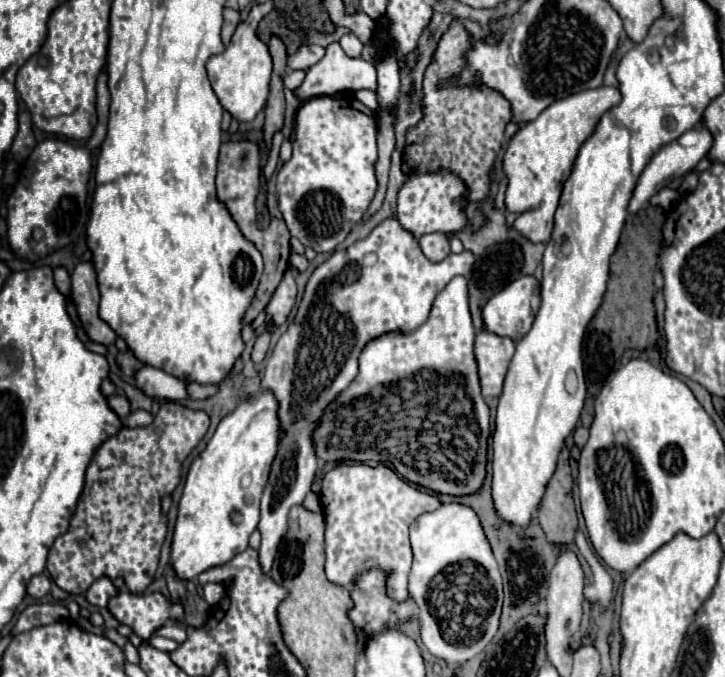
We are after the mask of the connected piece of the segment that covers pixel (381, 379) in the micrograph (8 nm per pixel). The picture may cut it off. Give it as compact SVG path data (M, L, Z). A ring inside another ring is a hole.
M455 276L455 280L451 280L435 298L433 310L423 326L411 334L387 334L367 344L363 356L359 356L359 376L355 378L355 384L351 384L351 388L347 388L343 396L339 396L339 400L327 408L321 426L315 430L317 456L325 462L389 462L399 476L441 494L461 496L479 490L487 462L489 408L479 392L478 369L473 356L475 336L467 304L467 280L463 276ZM425 430L431 430L431 436L425 436Z

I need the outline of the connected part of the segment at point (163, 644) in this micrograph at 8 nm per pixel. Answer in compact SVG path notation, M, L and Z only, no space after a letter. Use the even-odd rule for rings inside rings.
M161 636L149 638L149 640L147 640L147 644L149 644L149 646L155 646L157 650L165 650L165 652L171 652L173 648L179 648L179 646L181 646L179 642L175 642L175 644L173 644L173 640L169 640L169 638L161 638Z

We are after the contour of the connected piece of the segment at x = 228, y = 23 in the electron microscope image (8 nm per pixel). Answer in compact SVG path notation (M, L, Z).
M225 8L223 10L223 30L221 30L223 44L229 44L231 34L233 34L233 30L235 30L237 24L239 24L239 12L231 10L231 8Z

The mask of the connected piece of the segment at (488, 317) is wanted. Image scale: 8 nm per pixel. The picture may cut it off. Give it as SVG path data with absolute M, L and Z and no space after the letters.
M521 276L497 292L483 308L483 322L491 334L521 340L539 310L539 284L533 276Z

